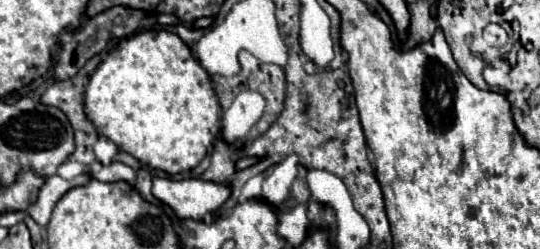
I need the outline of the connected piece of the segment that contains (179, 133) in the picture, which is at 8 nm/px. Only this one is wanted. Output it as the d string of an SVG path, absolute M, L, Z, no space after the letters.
M166 29L144 30L121 40L91 74L85 110L101 136L167 174L193 170L221 130L221 106L211 76L189 46Z

